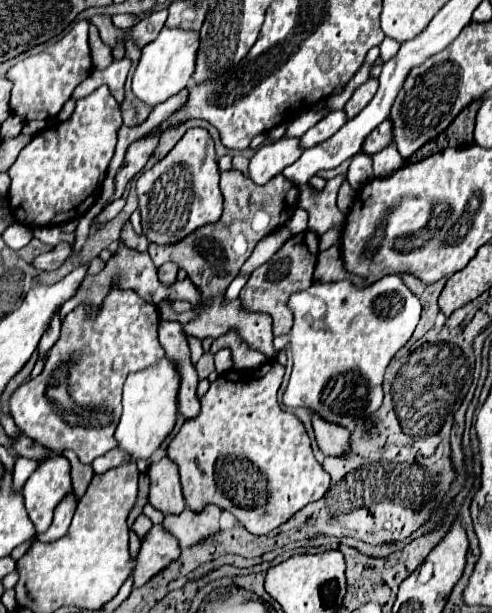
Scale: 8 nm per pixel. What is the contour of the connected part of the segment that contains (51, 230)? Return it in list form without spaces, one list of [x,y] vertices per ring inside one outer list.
[[[44,226],[44,228],[34,228],[34,238],[38,238],[44,244],[60,244],[60,242],[68,242],[70,246],[74,246],[74,232],[66,234],[62,232],[60,226]]]

